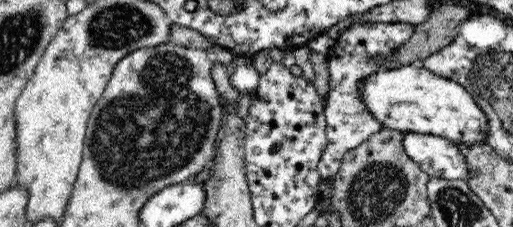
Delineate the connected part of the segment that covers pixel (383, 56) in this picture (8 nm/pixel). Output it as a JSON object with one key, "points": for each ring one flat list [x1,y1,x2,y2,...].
{"points":[[364,23,355,24,335,39,329,58,329,89,323,109,328,128,328,144,318,161,318,170,323,179,337,176,346,151,360,146,371,134,380,132,384,126,364,106,359,90,361,82,368,75,380,70,388,58,413,35,416,26,405,23]]}

